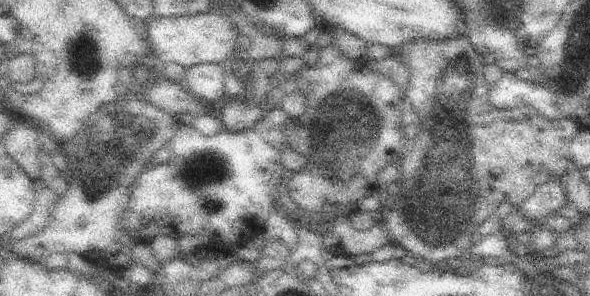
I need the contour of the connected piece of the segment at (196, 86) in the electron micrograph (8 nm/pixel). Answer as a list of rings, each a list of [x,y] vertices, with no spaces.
[[[220,63],[197,64],[187,70],[184,86],[198,99],[218,106],[226,92],[226,77]]]

